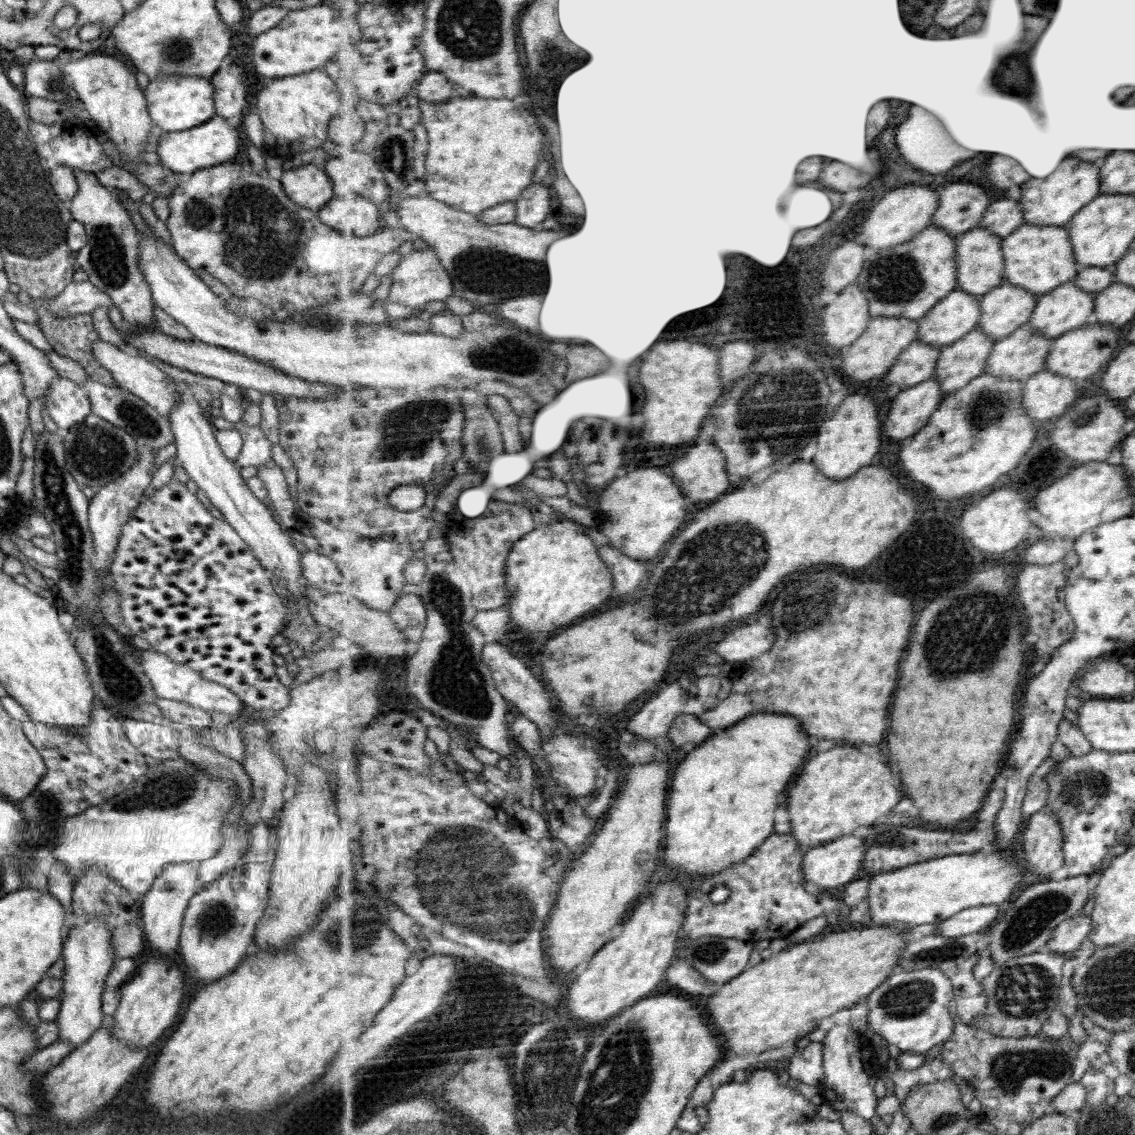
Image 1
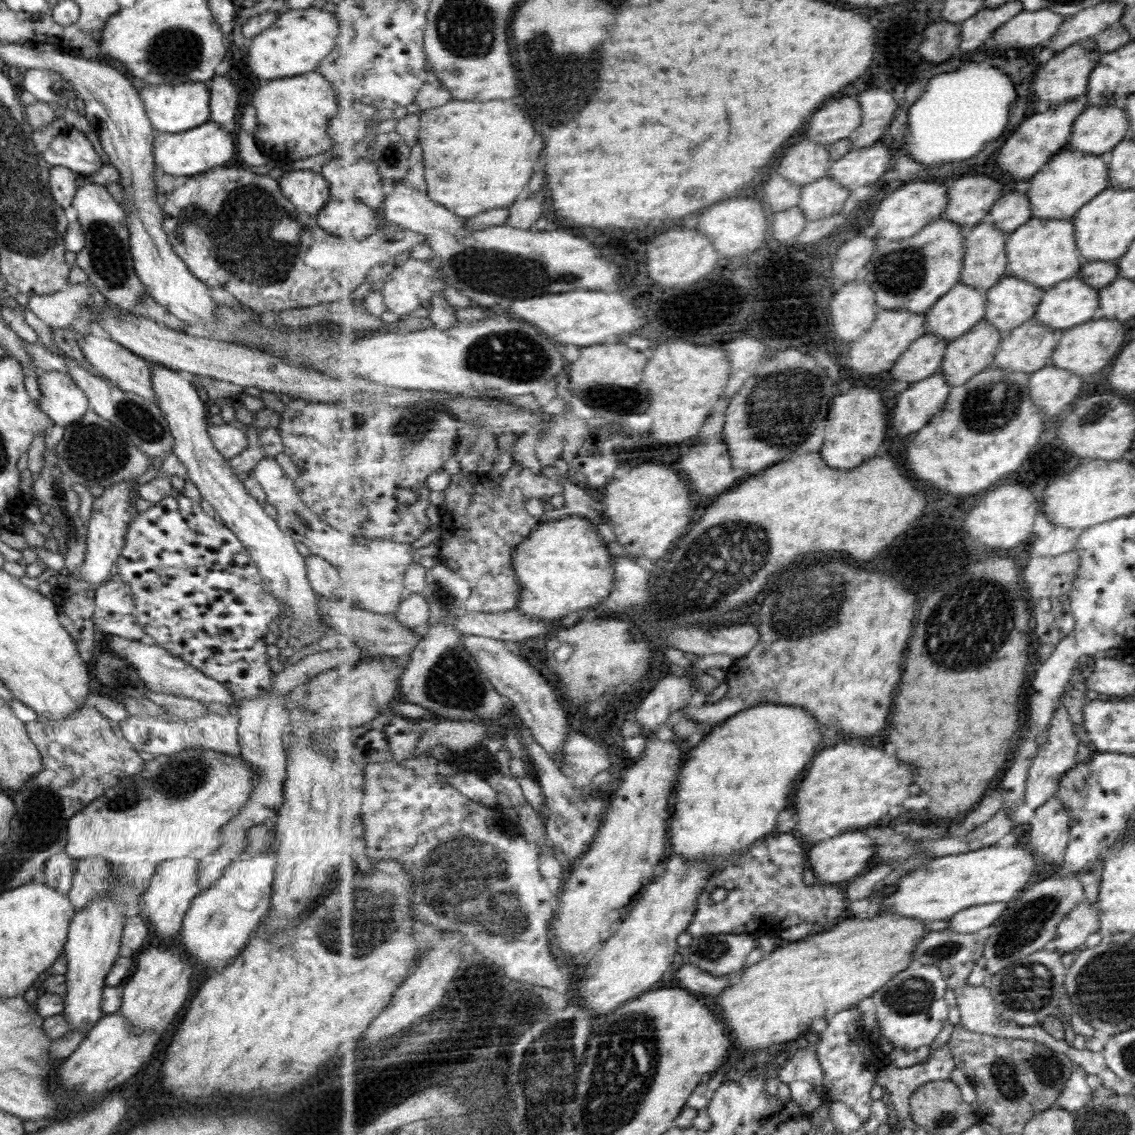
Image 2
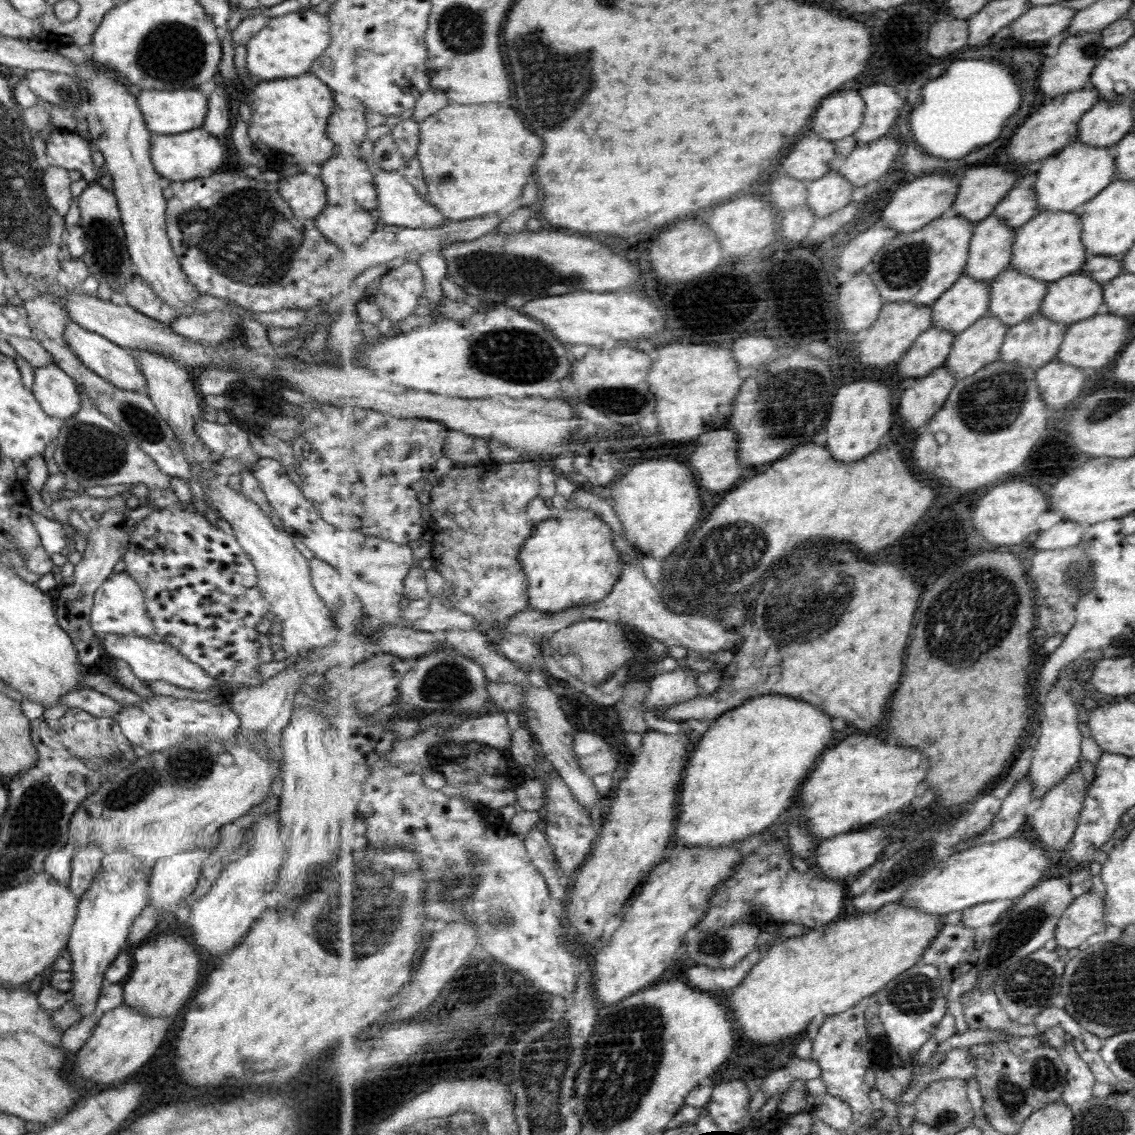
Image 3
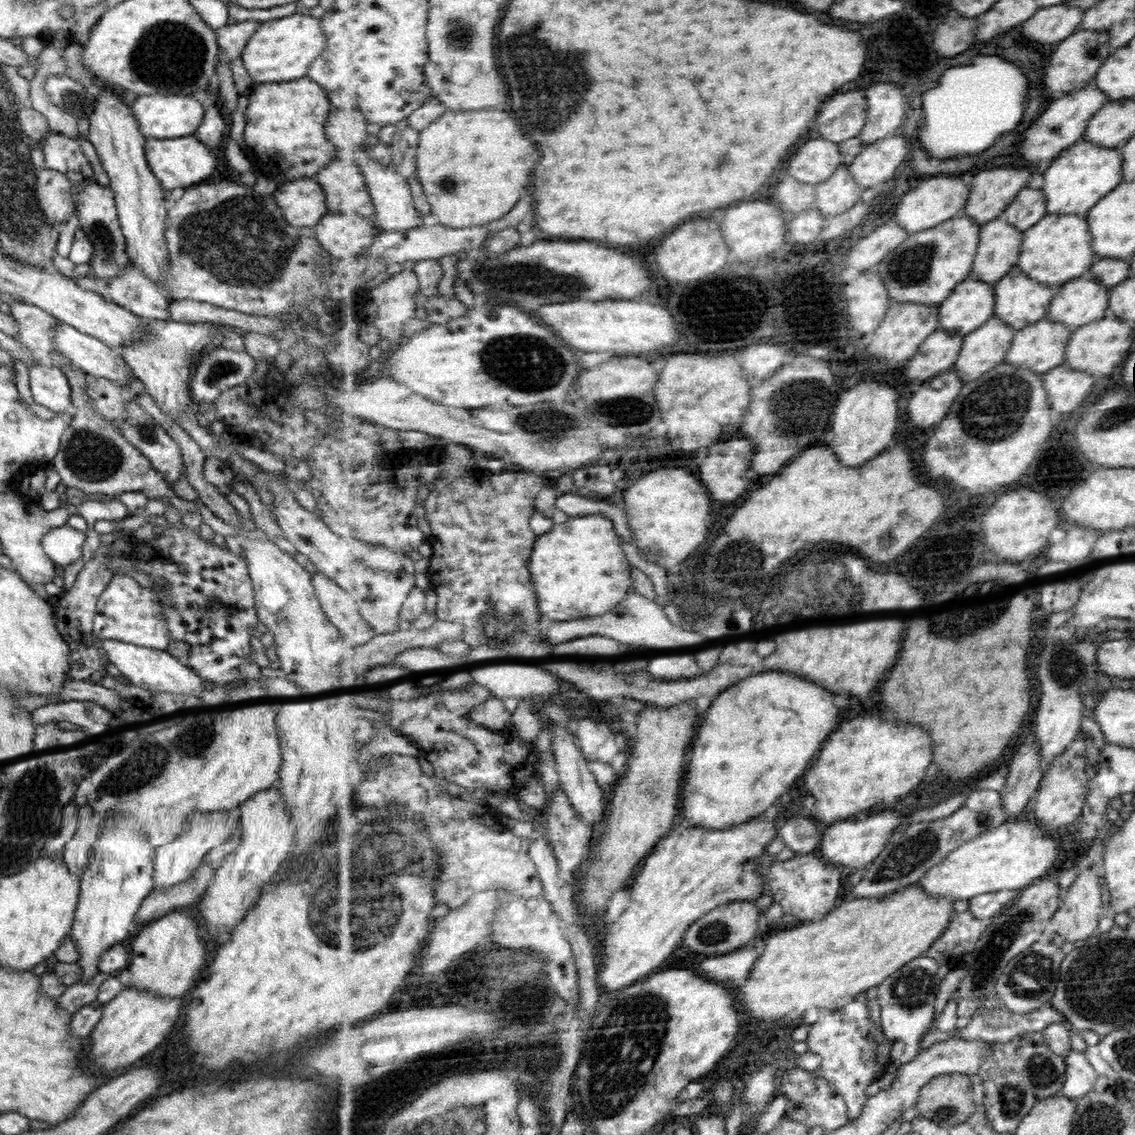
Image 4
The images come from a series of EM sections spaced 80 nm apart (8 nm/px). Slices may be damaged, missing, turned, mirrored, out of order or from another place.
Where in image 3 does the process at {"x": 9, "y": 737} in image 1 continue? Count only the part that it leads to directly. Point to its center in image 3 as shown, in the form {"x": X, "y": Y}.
{"x": 1, "y": 734}

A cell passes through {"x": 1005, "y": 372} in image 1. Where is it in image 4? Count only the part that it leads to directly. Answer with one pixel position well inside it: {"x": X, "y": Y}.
{"x": 1046, "y": 347}

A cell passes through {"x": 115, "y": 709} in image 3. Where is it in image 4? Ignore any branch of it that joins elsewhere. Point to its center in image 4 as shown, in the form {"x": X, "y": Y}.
{"x": 92, "y": 717}

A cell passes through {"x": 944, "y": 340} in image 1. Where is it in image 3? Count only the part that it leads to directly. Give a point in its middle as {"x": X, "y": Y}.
{"x": 970, "y": 300}

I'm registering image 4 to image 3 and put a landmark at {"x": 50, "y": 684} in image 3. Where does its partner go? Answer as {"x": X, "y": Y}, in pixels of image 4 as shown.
{"x": 52, "y": 697}

